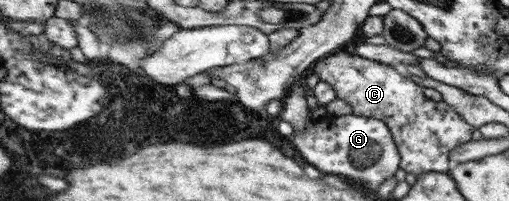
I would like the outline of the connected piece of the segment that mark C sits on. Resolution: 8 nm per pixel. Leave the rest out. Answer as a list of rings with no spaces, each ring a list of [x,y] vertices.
[[[347,47],[338,49],[320,61],[316,61],[309,71],[315,73],[320,81],[331,86],[335,92],[335,98],[340,98],[349,104],[352,114],[356,116],[372,117],[382,120],[391,132],[394,144],[400,155],[399,168],[402,172],[424,174],[426,172],[448,173],[448,153],[459,144],[467,143],[472,136],[474,128],[466,124],[448,104],[442,100],[436,102],[428,100],[423,95],[423,87],[416,84],[411,76],[401,76],[391,65],[380,64],[374,60],[368,60],[356,54],[351,54]]]

